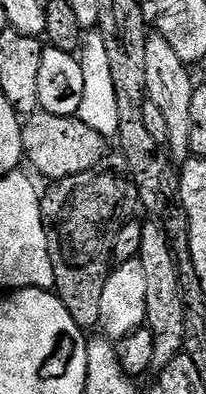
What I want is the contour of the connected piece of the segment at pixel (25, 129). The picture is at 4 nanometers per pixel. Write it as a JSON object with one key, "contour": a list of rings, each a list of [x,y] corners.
{"contour":[[[44,111],[30,113],[24,118],[21,135],[25,148],[25,161],[28,164],[33,164],[43,176],[49,177],[50,182],[62,181],[71,175],[79,175],[83,171],[98,165],[107,155],[107,148],[105,149],[105,145],[107,145],[106,138],[101,137],[99,131],[87,127],[87,123],[83,123],[78,116],[64,117],[63,115],[51,115]]]}

